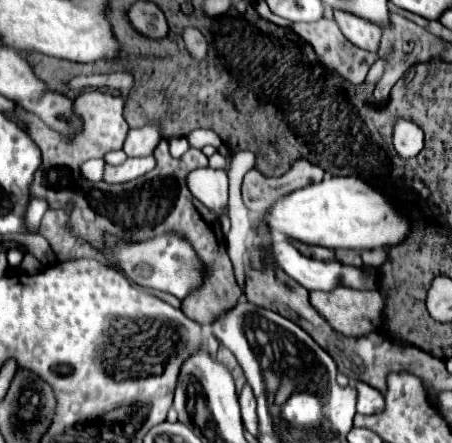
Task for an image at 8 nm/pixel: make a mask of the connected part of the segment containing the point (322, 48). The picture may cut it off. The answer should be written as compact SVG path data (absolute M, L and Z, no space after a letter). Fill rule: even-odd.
M321 18L321 20L311 22L311 24L291 24L289 30L295 32L297 36L305 38L305 40L313 46L315 54L317 54L319 60L323 62L323 68L333 70L333 72L339 74L339 76L345 76L345 80L349 80L351 84L363 84L369 66L377 60L375 54L371 54L371 52L363 52L361 48L351 46L351 42L345 40L345 36L341 34L341 30L339 30L339 26L337 26L335 20Z

